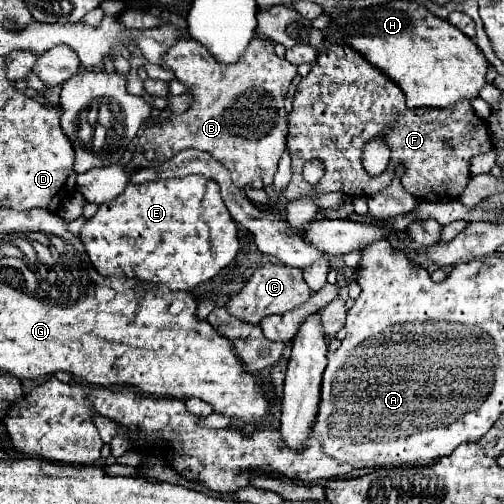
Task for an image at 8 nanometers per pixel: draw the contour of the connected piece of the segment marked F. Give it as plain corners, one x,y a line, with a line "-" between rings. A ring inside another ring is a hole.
331,46
325,52
321,52
317,56
313,70
299,82
297,94
293,96
293,110
289,114
287,140
289,140
291,160
293,160
293,178
289,186
285,188
287,200
295,200
313,190
313,186
305,182
301,174
303,164
309,160
321,160
325,166
325,174
315,186
317,192
341,192
347,196
373,196
375,192
385,190
391,184
397,166
405,166
401,184
417,200
425,200
425,202
457,200
459,194
469,184
469,176
471,176
467,168
469,158
477,154
485,154
493,148
485,122
475,116
469,102
457,102
455,106
449,106
449,108
409,110
405,106
405,94
401,92
401,88
395,82
391,82
383,72
379,74
375,66
371,66
365,58
361,58
361,54
357,54
349,46
-
375,136
385,138
387,146
391,148
391,160
389,160
387,170
381,176
371,178
369,174
365,174
361,166
361,154
363,154
363,146

